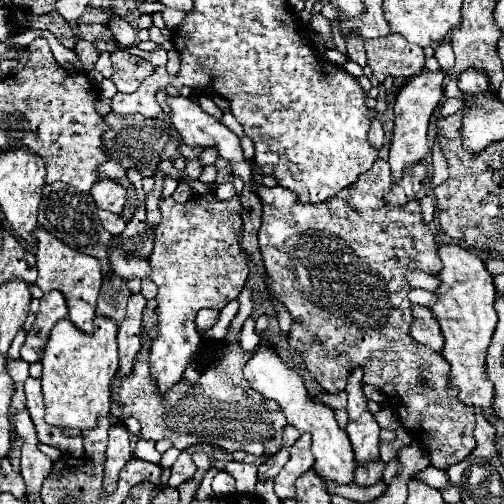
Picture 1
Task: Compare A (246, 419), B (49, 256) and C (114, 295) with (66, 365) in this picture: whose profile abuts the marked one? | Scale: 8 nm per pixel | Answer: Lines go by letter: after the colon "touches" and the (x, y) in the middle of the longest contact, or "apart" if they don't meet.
A: touches (110, 393)
B: touches (81, 329)
C: touches (108, 318)

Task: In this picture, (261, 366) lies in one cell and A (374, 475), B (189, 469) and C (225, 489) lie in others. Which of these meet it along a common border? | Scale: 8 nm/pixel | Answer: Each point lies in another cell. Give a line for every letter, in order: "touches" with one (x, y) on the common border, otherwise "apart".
A: touches (353, 473)
B: apart
C: apart

